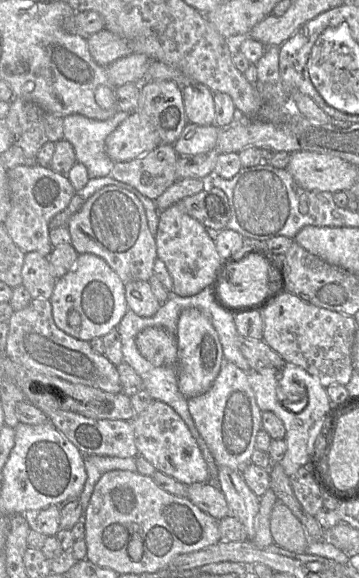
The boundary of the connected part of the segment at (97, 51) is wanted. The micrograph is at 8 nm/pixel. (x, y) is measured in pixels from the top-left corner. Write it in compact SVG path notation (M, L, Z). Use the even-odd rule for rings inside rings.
M106 29L90 35L87 45L94 61L104 67L132 53L124 38Z

